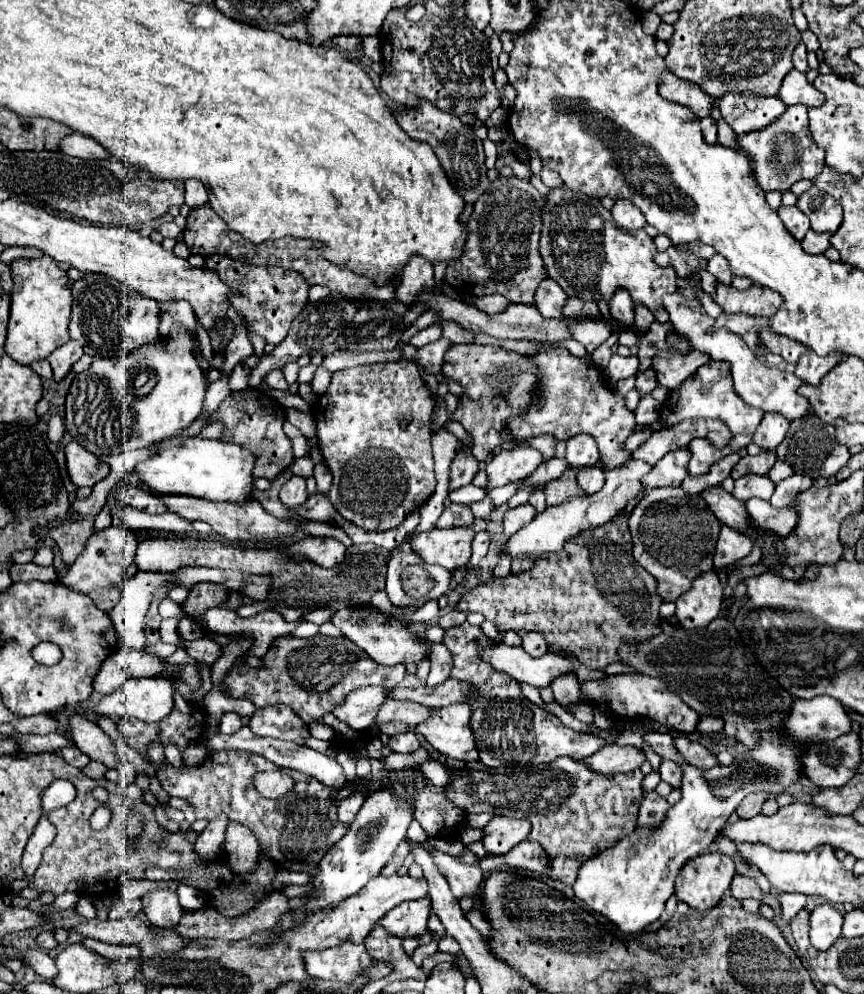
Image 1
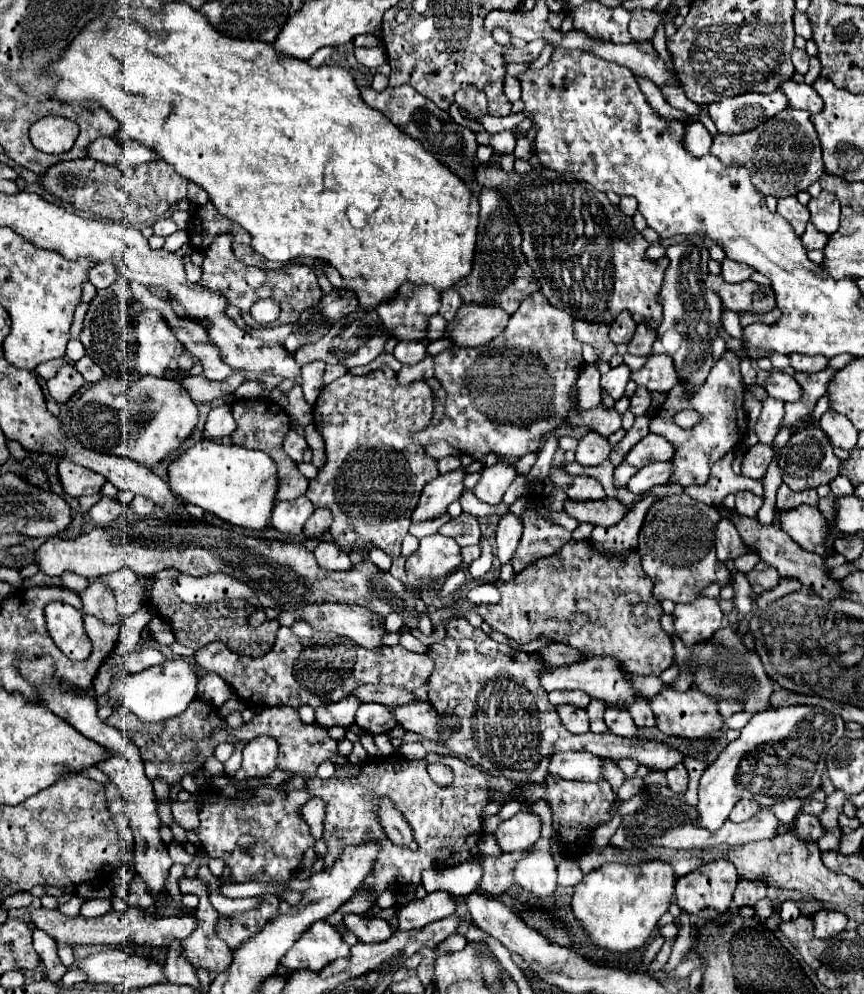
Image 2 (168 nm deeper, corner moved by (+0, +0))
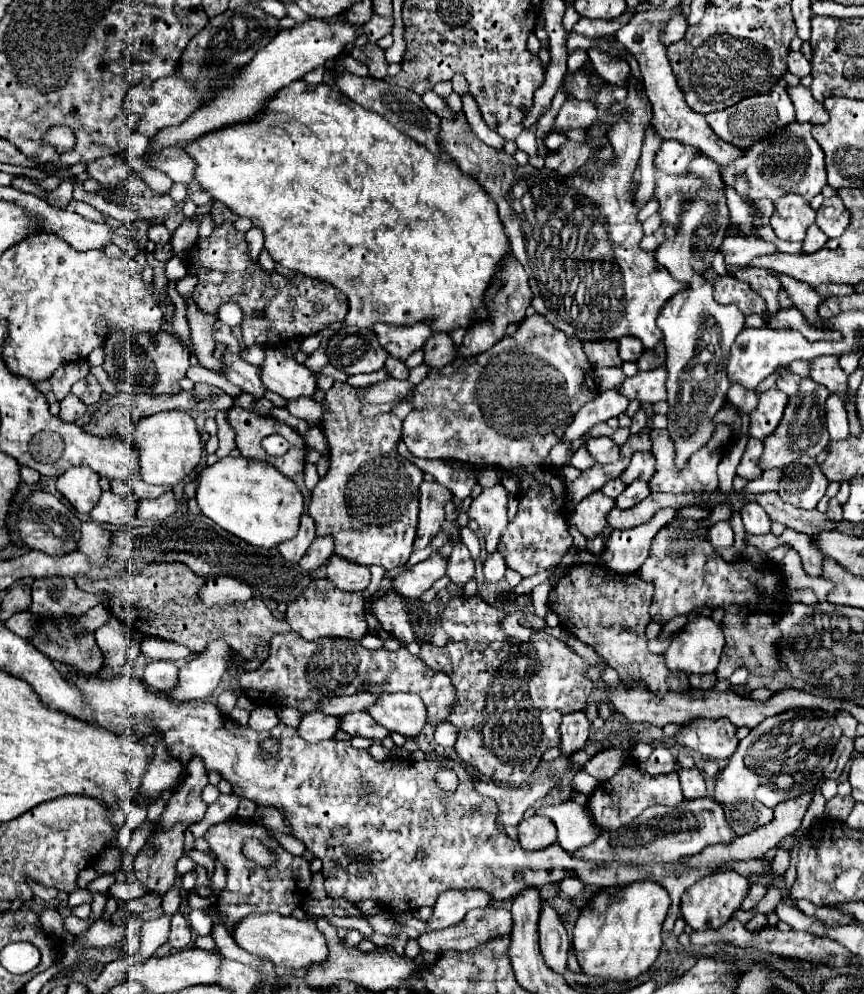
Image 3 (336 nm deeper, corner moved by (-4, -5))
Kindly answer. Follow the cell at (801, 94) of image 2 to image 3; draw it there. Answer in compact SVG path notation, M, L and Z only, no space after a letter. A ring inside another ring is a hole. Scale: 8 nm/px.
M802 84L788 88L788 94L794 104L796 122L810 122L810 124L826 124L828 112L820 102L816 102L808 88Z

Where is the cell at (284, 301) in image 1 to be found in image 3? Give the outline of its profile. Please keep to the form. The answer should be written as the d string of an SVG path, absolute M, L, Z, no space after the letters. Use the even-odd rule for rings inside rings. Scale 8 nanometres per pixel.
M232 220L216 226L208 238L198 238L186 252L186 262L188 270L198 276L194 302L202 312L216 314L224 302L236 302L242 308L244 320L240 328L246 346L282 346L292 340L318 334L322 328L342 322L348 312L346 296L334 286L302 274L284 278L278 272L264 270L260 264L250 260L244 232L238 232ZM258 310L264 312L264 316L254 316Z

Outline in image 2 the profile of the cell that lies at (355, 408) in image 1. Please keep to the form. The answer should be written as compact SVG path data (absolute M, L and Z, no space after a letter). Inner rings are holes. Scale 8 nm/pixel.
M388 365L366 375L344 375L330 385L324 385L314 405L314 425L318 427L326 445L326 465L310 481L306 497L314 507L326 507L334 515L330 527L332 541L342 549L362 549L364 543L374 543L378 549L388 553L392 559L400 555L402 539L410 527L410 515L418 505L422 487L438 477L438 461L428 457L424 447L414 443L412 435L424 431L432 419L432 391L426 381L398 383L396 371Z

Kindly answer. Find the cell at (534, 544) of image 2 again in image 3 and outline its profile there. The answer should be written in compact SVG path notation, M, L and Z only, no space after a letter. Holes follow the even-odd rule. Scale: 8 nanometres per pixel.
M530 314L522 320L522 326L512 336L502 338L488 352L474 358L458 358L446 368L430 370L414 392L408 394L408 402L412 402L414 408L404 418L402 440L414 456L424 454L422 458L436 458L432 454L448 454L452 460L472 464L476 468L502 466L502 470L516 472L520 478L520 518L510 520L504 528L498 552L502 552L508 568L520 572L522 576L532 576L540 570L554 570L572 546L572 536L568 530L570 526L564 512L566 488L564 482L560 482L560 478L546 468L546 458L552 446L564 436L574 414L586 402L594 400L596 394L594 372L588 356L582 350L582 342L568 338L564 332L550 326L542 316ZM552 354L562 356L562 370L540 368L540 358Z

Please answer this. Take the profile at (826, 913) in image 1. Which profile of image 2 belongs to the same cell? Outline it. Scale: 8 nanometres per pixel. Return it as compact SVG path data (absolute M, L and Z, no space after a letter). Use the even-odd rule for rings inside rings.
M820 909L812 915L812 921L814 921L814 935L818 939L830 939L846 929L848 917L842 911Z

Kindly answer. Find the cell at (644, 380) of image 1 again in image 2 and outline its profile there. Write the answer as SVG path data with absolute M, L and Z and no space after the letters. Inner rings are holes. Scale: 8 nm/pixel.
M638 387L630 399L630 411L634 415L644 415L648 407L650 407L650 391L646 391L646 387Z

